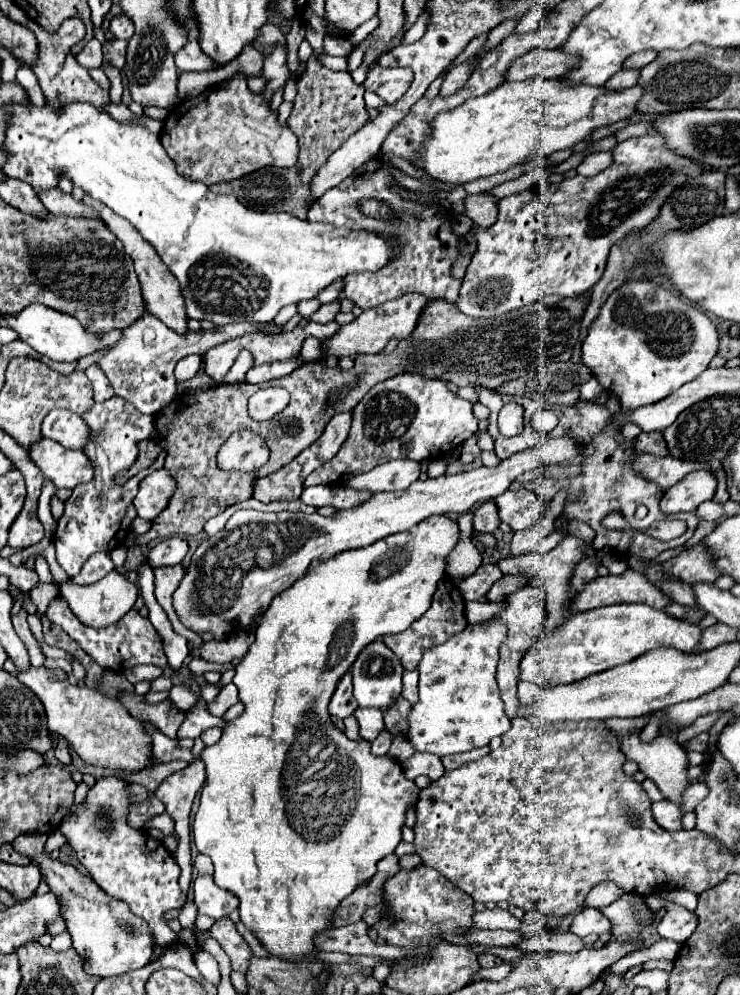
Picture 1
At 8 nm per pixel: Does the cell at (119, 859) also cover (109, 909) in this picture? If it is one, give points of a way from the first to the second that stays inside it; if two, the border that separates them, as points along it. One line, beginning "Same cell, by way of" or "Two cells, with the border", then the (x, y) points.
Two cells, with the border (88, 875), (104, 893), (108, 894), (108, 897), (116, 898), (116, 901), (123, 901), (124, 905), (128, 906), (131, 914), (134, 914), (136, 917)

